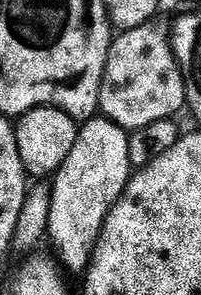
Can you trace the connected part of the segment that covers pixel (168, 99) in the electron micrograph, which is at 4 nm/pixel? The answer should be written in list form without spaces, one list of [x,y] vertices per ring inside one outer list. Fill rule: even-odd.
[[[157,17],[113,38],[100,90],[100,106],[107,118],[115,119],[129,133],[154,125],[156,119],[173,118],[181,110],[183,89],[184,78],[172,52],[169,20]]]

